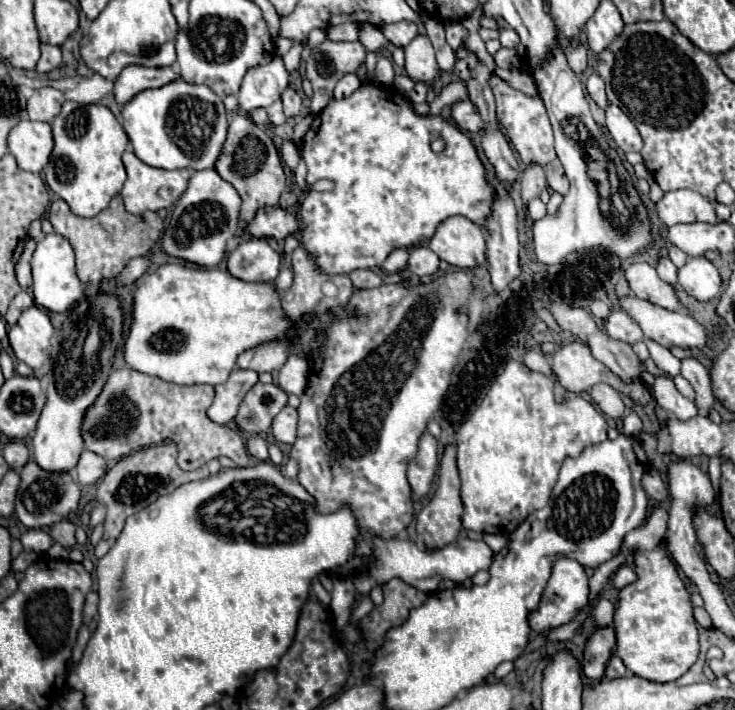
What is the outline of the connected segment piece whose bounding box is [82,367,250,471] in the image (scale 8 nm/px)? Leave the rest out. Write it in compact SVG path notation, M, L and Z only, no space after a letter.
M114 369L98 397L98 403L86 411L82 437L88 451L104 459L120 459L132 451L158 445L166 439L178 445L178 465L184 471L198 469L216 457L230 457L238 467L248 467L250 457L238 431L208 419L206 411L214 401L212 385L178 385L140 373L136 369Z

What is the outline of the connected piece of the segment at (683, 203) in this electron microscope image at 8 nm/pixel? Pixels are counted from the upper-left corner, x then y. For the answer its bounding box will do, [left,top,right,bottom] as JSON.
[656,189,716,227]

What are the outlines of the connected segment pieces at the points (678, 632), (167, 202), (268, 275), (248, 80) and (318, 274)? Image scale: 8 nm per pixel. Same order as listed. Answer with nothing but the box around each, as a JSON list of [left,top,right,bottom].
[[614,545,698,681],[120,151,190,215],[228,239,280,281],[238,57,288,111],[282,245,358,319]]

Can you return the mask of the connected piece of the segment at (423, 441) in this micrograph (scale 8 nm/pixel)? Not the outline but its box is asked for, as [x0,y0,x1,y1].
[408,431,438,497]

